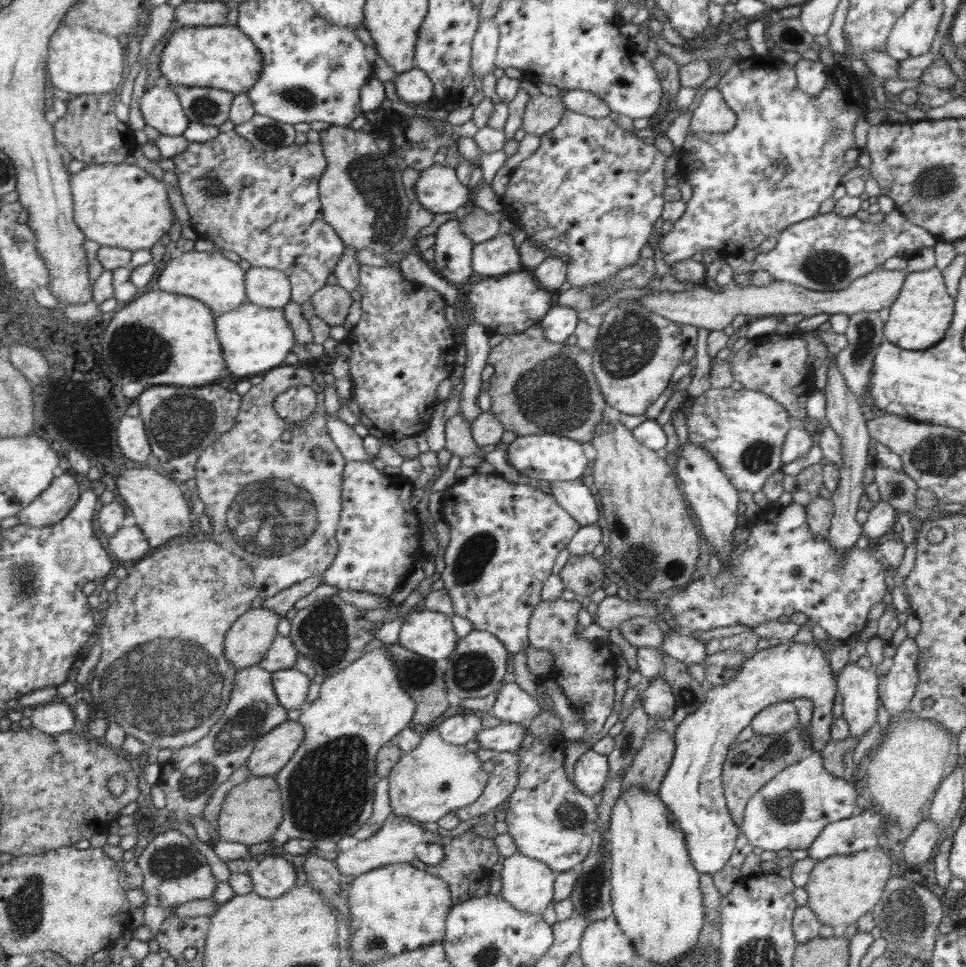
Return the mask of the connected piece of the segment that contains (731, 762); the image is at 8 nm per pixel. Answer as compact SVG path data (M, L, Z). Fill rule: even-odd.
M800 723L788 732L782 734L760 734L754 735L750 739L737 743L736 741L729 747L726 761L723 765L721 779L728 810L730 811L734 824L739 828L738 840L744 840L744 831L741 824L744 820L744 813L747 802L760 790L767 782L770 782L781 771L788 766L797 764L811 756L811 729L802 729Z

